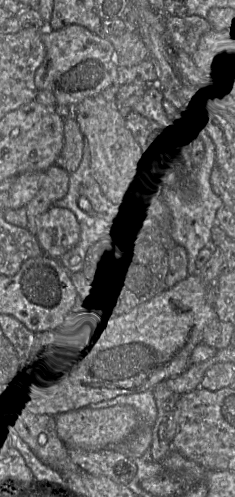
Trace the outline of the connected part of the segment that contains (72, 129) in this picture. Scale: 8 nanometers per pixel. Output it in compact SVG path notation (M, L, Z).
M73 116L64 118L63 134L63 148L54 165L71 174L78 169L83 158L85 142L87 147L88 143Z

